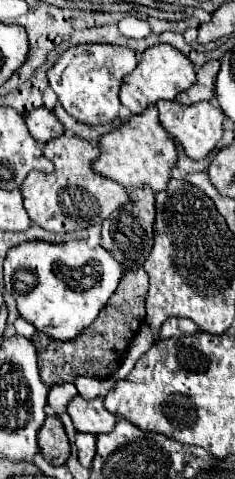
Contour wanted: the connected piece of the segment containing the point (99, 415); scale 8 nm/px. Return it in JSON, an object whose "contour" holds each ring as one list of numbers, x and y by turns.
{"contour":[[77,395,69,407,67,407,71,419,73,419,73,425,77,431,81,433,93,433,93,435,99,435,99,433,109,433,115,423,117,423,117,415,111,415,105,407,103,407,103,399,91,399,91,401,85,401,81,395]]}

